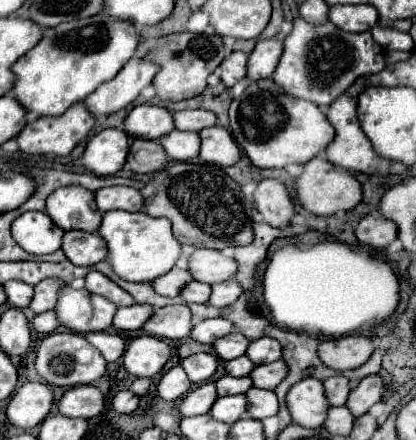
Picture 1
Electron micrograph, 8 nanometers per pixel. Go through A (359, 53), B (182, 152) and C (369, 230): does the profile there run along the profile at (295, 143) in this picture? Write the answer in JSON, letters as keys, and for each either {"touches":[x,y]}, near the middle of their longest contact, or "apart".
{"A":{"touches":[294,95]},"B":"apart","C":"apart"}

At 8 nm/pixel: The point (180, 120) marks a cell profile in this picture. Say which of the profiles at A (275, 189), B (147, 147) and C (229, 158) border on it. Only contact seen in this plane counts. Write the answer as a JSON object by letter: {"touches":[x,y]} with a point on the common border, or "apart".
{"A":"apart","B":"apart","C":{"touches":[207,127]}}

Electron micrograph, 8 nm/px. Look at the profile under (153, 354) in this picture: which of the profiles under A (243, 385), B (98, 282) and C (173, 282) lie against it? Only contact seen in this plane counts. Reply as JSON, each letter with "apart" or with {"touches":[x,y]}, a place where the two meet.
{"A":"apart","B":"apart","C":"apart"}

